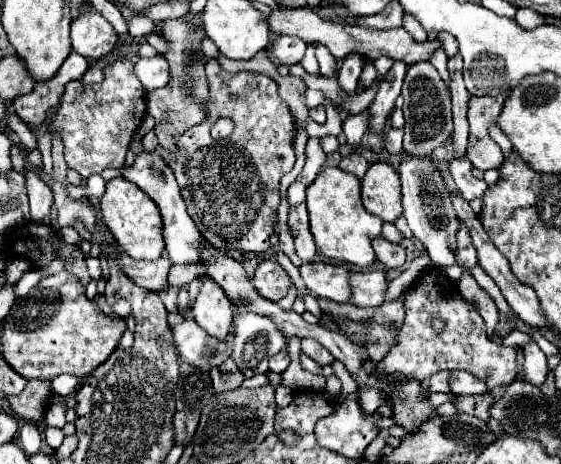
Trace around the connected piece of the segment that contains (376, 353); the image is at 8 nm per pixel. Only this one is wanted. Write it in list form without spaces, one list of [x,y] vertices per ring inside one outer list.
[[[402,295],[396,299],[396,301],[390,301],[390,303],[382,303],[380,307],[370,307],[370,309],[360,309],[352,303],[334,303],[334,301],[326,301],[322,297],[316,297],[320,309],[326,313],[326,315],[332,315],[332,319],[340,325],[340,329],[348,335],[348,337],[364,337],[366,339],[366,349],[368,349],[368,355],[370,355],[370,361],[372,363],[380,363],[392,347],[396,347],[398,343],[398,331],[402,327],[402,321],[404,321],[404,309],[402,309]]]

